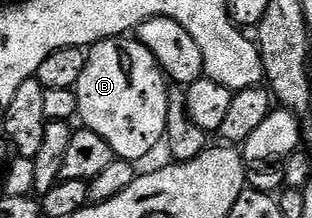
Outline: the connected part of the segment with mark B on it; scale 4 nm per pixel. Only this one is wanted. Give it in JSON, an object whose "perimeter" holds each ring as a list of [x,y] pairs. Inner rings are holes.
{"perimeter":[[[132,36],[102,40],[87,51],[87,56],[86,68],[82,68],[82,76],[78,76],[78,84],[74,88],[78,96],[79,121],[84,121],[81,122],[83,129],[98,132],[98,136],[102,136],[106,144],[110,144],[117,159],[139,163],[139,158],[146,157],[156,145],[164,142],[170,89],[166,75],[153,54]]]}

